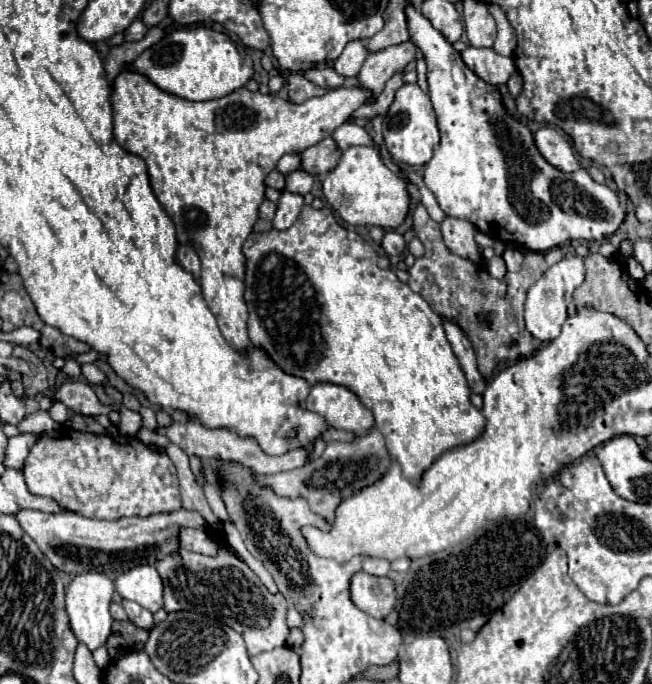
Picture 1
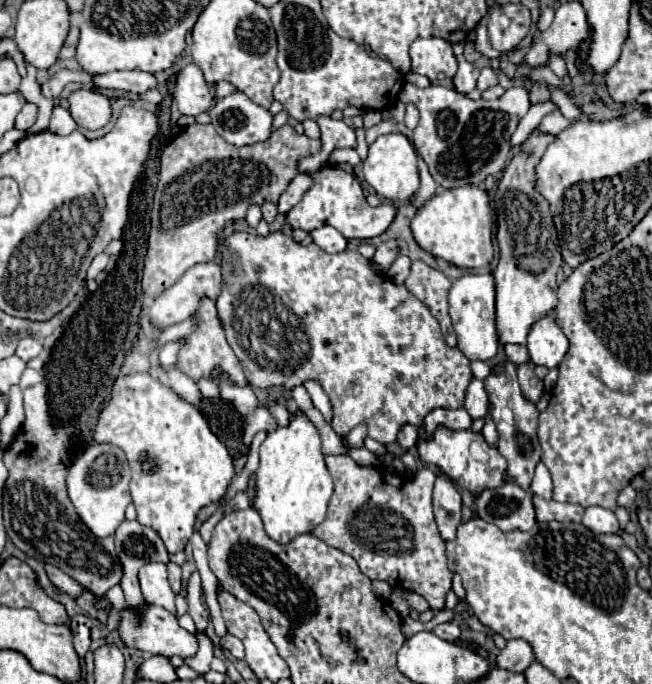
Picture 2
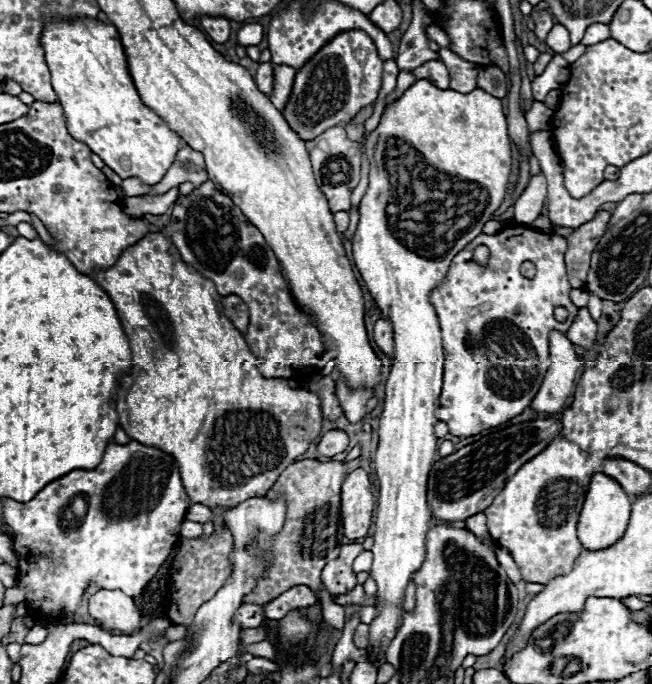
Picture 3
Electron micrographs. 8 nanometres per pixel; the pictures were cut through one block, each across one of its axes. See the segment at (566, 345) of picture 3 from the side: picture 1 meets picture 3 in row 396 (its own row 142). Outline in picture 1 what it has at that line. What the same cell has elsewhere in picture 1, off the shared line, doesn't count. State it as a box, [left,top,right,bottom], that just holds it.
[534,126,578,172]

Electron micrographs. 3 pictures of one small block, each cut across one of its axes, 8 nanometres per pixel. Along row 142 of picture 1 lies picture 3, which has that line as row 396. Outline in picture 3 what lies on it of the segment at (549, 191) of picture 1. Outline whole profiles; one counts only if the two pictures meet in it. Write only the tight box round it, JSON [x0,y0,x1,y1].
[430,226,580,438]

